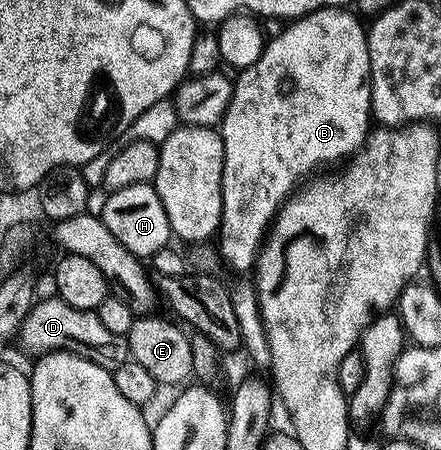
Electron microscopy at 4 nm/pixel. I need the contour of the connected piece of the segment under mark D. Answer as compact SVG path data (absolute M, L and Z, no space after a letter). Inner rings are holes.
M59 298L52 299L41 300L29 313L24 313L19 337L21 348L27 355L40 358L49 352L70 352L79 358L87 358L87 362L103 365L111 373L130 360L128 339L111 334L111 330L99 322L96 311L79 310L75 306L67 306L67 302Z

